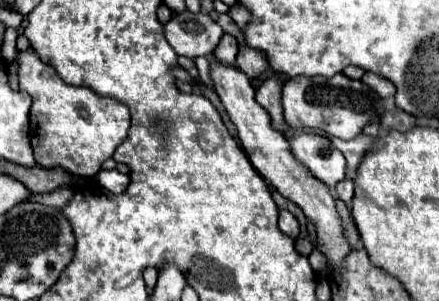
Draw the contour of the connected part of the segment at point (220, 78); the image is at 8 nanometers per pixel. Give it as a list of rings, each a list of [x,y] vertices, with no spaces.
[[[211,60],[211,78],[215,82],[215,90],[225,106],[231,122],[237,126],[239,140],[241,140],[251,164],[271,186],[275,186],[285,198],[295,202],[305,212],[305,216],[315,224],[317,242],[321,246],[319,250],[327,256],[327,266],[329,266],[327,272],[337,270],[337,266],[341,266],[341,262],[345,260],[345,254],[349,254],[351,246],[347,244],[347,240],[343,236],[341,218],[335,212],[335,196],[323,182],[317,182],[317,178],[313,178],[311,174],[305,174],[303,166],[297,166],[293,154],[289,154],[289,142],[285,140],[285,136],[279,130],[275,130],[271,126],[269,114],[257,104],[255,90],[251,86],[247,74],[243,74],[237,68],[229,70],[227,66],[217,66],[217,60]]]

